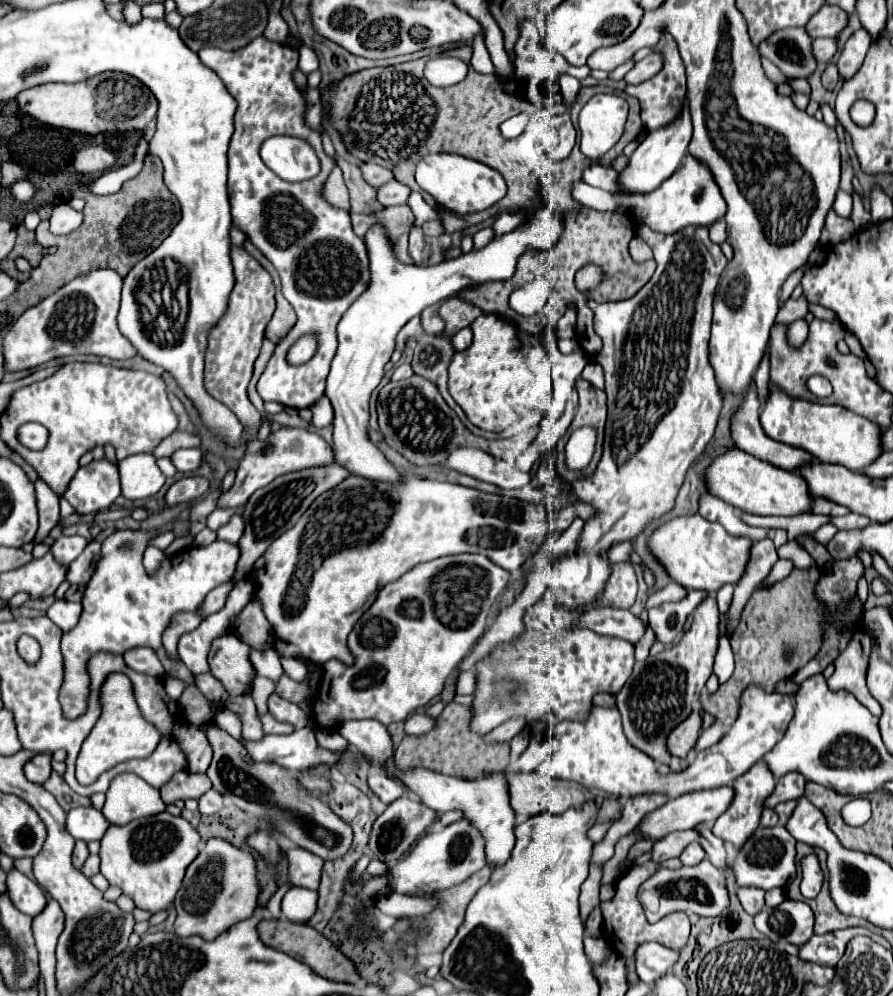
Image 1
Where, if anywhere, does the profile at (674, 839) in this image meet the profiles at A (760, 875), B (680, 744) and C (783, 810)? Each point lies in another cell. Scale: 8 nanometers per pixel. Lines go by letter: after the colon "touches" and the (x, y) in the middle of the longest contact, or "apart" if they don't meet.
A: apart
B: apart
C: apart

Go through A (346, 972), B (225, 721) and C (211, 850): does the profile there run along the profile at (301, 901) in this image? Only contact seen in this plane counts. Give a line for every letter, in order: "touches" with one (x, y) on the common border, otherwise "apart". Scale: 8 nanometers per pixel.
A: touches (295, 921)
B: apart
C: apart

